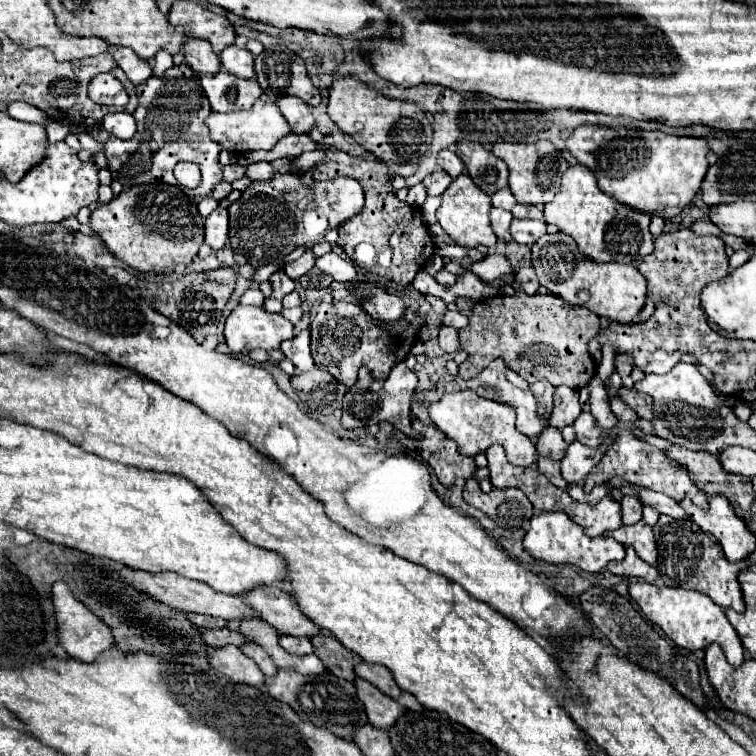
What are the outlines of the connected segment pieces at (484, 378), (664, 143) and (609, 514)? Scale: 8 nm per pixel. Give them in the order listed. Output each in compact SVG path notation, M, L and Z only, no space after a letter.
M501 358L493 360L483 372L479 372L475 378L467 380L467 388L477 392L481 398L493 400L493 402L501 402L501 404L509 404L515 408L517 414L517 430L523 432L525 436L537 438L541 434L541 430L547 426L545 420L537 420L537 400L533 400L533 392L529 388L529 384L513 370L509 370Z
M579 126L567 140L567 150L595 174L605 194L639 212L665 220L675 218L693 200L709 168L705 158L709 146L703 138L669 136L665 132L643 132L635 128Z
M611 496L603 498L597 506L577 504L575 500L569 500L569 504L563 504L563 510L587 532L587 536L601 536L603 532L617 530L621 526L621 504Z

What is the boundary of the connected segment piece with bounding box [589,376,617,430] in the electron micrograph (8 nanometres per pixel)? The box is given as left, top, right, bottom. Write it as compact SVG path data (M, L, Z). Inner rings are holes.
M595 376L589 382L589 390L591 390L591 414L595 416L595 420L605 428L613 428L617 424L617 416L611 412L609 408L609 394L603 388L603 380L599 376Z

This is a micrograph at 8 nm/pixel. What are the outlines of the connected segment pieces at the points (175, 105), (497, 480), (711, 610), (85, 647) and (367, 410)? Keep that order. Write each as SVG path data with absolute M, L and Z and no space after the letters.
M187 64L173 66L163 76L151 76L145 80L145 84L139 84L137 98L139 106L133 112L133 118L137 120L137 134L131 140L119 140L111 136L105 142L105 154L113 178L121 180L125 188L149 182L177 184L173 168L177 162L187 160L195 162L201 170L201 184L197 194L203 196L211 192L213 186L223 180L223 166L219 164L221 144L211 140L203 122L211 114L211 106L205 92L201 92L199 74L193 72Z
M493 444L487 452L491 484L495 488L519 488L531 500L531 496L565 496L563 490L549 484L549 480L537 468L519 468L513 466L499 444Z
M639 580L639 582L631 584L629 594L637 602L641 612L653 624L657 624L679 648L695 652L695 650L705 650L709 644L715 642L723 648L723 652L725 652L731 666L737 668L737 666L743 664L745 648L743 648L737 632L731 628L731 624L729 624L727 616L723 614L723 610L717 608L717 604L713 604L713 600L709 600L709 596L705 596L701 592L685 590L685 588L655 586L655 584L649 584L645 580Z
M63 580L53 584L53 608L55 608L55 620L57 620L57 640L69 656L79 658L83 662L93 662L103 650L113 646L111 630L83 602L79 602L71 594L67 582Z
M405 362L397 364L393 368L393 374L383 382L377 382L367 368L361 368L357 384L345 394L345 400L343 400L343 412L347 412L341 418L343 428L351 430L351 428L373 426L379 422L391 422L397 430L401 430L403 434L409 434L411 432L411 396L415 392L415 386L417 386L417 376L413 374L413 370L405 366Z

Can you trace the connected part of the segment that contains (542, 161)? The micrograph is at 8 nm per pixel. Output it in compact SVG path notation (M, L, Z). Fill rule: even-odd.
M535 142L535 144L495 144L493 146L493 154L497 158L501 158L507 166L509 166L509 188L513 192L513 196L517 198L517 202L523 204L547 204L555 198L555 194L559 192L559 182L563 172L567 170L567 160L563 158L563 154L551 144L551 142Z

